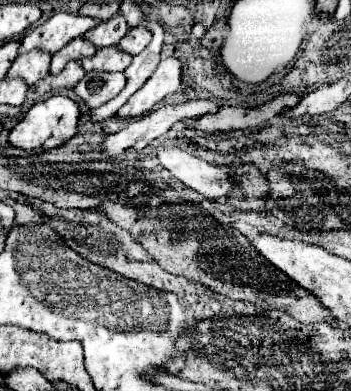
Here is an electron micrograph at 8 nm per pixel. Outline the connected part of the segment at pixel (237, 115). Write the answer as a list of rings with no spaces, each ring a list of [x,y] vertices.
[[[279,95],[273,101],[255,107],[255,109],[243,109],[243,107],[221,107],[217,113],[209,113],[193,123],[195,129],[201,129],[203,133],[227,133],[227,131],[239,131],[239,129],[253,129],[257,125],[263,125],[265,121],[279,115],[283,109],[291,109],[299,103],[297,95]]]

